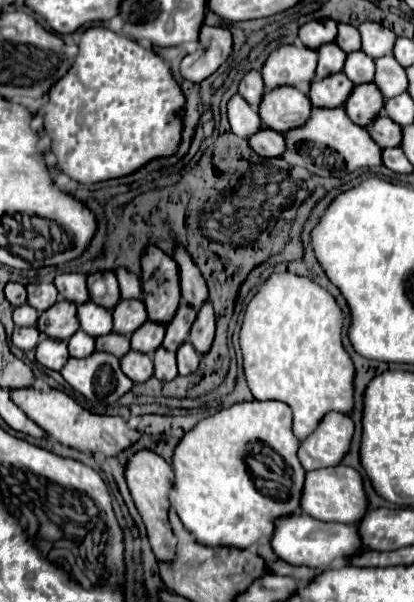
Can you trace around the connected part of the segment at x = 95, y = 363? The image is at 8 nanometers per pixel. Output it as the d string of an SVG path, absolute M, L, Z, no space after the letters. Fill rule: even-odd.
M92 352L92 356L86 356L86 358L70 358L66 362L66 366L60 370L60 374L74 390L84 394L88 400L94 400L94 396L96 396L94 394L94 380L96 380L98 370L104 366L112 368L116 392L120 392L120 394L126 392L132 382L122 374L118 358L114 358L106 352Z

